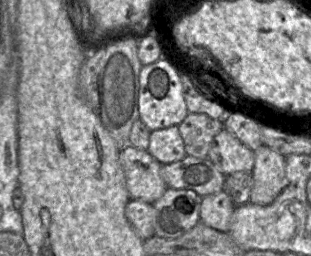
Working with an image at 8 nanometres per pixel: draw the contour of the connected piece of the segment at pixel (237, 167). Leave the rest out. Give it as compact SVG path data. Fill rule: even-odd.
M223 128L211 143L208 159L227 176L236 172L251 172L255 153Z

